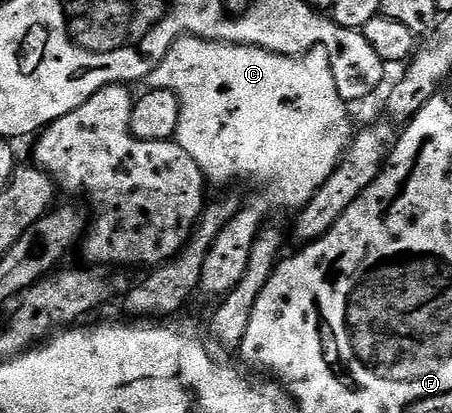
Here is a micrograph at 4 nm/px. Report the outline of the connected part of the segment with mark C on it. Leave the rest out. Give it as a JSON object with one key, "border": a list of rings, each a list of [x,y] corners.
{"border":[[[181,36],[146,82],[153,90],[173,90],[180,97],[180,119],[174,141],[194,156],[209,183],[217,182],[224,186],[235,178],[268,182],[261,188],[260,195],[249,206],[247,203],[238,211],[226,228],[222,228],[222,232],[218,232],[206,256],[206,264],[202,264],[200,290],[223,295],[233,290],[238,280],[242,280],[256,233],[265,225],[264,214],[271,210],[299,211],[336,171],[336,165],[354,137],[354,129],[348,123],[349,107],[339,95],[330,56],[324,48],[307,50],[298,55],[271,54],[257,46],[208,42],[205,38]]]}

